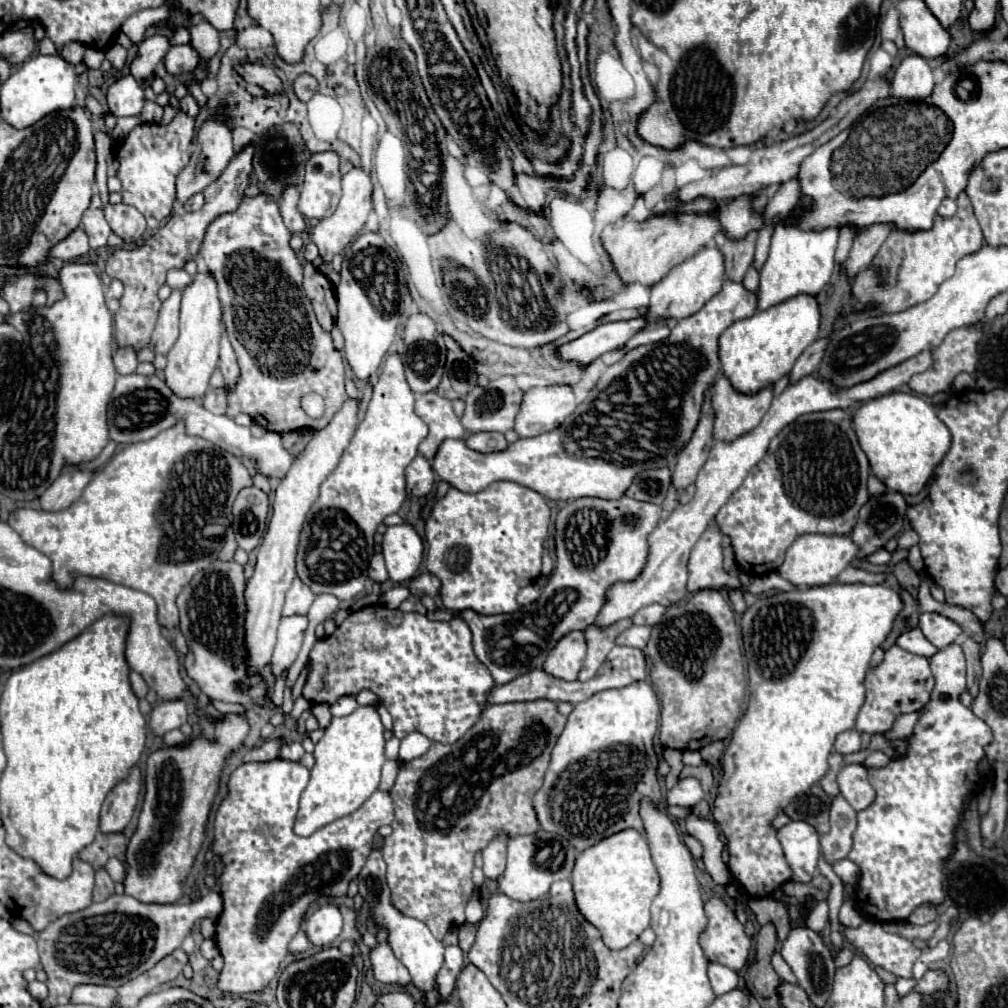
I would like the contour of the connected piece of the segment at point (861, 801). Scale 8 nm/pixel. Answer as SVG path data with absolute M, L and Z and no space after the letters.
M848 764L838 774L838 786L840 794L846 798L846 802L858 812L868 808L874 802L874 788L868 782L866 768L860 764Z

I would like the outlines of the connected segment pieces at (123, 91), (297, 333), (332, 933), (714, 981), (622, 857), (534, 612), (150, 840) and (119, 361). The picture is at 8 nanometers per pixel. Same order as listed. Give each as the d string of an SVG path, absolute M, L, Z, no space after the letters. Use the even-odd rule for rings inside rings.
M134 76L120 78L108 90L108 106L114 116L138 116L144 102L144 88Z
M260 194L256 198L244 198L238 210L220 214L208 226L200 258L204 266L216 276L220 302L224 312L224 324L228 338L238 356L238 366L242 376L236 388L228 396L228 416L234 418L240 412L250 414L260 426L272 432L292 432L300 428L322 430L340 406L348 400L344 390L344 364L342 354L334 350L332 338L316 320L312 304L308 302L302 288L302 264L298 262L294 250L290 248L290 232L282 222L278 204L272 196ZM308 392L316 392L326 402L326 414L320 420L312 420L300 406L300 398Z
M334 904L318 906L304 924L304 930L314 946L328 946L342 932L342 914L338 906Z
M720 964L708 966L708 978L710 978L712 990L716 996L726 994L738 986L738 974L726 966L720 966Z
M622 830L610 838L600 840L596 846L586 848L578 858L576 866L572 870L572 890L576 898L576 906L592 926L596 926L602 934L602 942L610 950L622 950L624 946L638 940L638 936L650 926L650 904L656 898L660 890L660 878L654 868L654 862L650 858L648 842L644 836L640 836L636 830Z
M622 496L618 500L570 500L556 516L556 568L540 598L514 614L482 616L464 610L460 616L474 634L474 652L492 672L496 684L542 668L546 654L572 630L586 630L606 602L606 590L616 582L638 578L648 558L648 534L662 518L662 508ZM564 590L578 594L564 594Z
M226 714L220 724L200 718L202 738L180 748L162 748L148 756L146 796L138 818L138 828L126 848L128 876L126 894L148 904L172 904L184 894L182 880L188 876L196 854L204 842L204 830L210 814L218 778L226 756L236 750L248 734L248 722L240 714Z
M132 346L118 348L114 352L114 366L116 366L118 374L132 374L136 370L136 366L138 366L136 350L132 350Z

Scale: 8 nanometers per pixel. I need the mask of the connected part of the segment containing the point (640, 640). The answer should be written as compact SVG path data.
M630 626L628 630L624 630L622 634L618 634L616 638L616 644L622 644L622 646L630 646L630 648L638 648L642 650L650 638L650 626Z

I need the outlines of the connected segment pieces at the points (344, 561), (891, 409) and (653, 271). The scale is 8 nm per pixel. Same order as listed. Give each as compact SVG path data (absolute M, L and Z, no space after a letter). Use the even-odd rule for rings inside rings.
M394 352L386 358L382 374L378 382L372 386L372 400L366 408L364 420L358 424L338 466L322 482L320 496L312 504L312 510L308 512L300 534L296 572L302 578L302 582L312 588L314 594L334 594L340 600L350 600L364 590L364 582L368 578L368 564L374 554L376 528L386 516L398 512L402 502L406 500L404 470L414 460L418 444L426 438L426 434L428 426L414 412L414 392L406 382L400 354Z
M890 392L862 404L852 418L860 444L870 460L870 468L888 490L918 494L950 448L950 430L936 416L934 406L916 394Z
M670 196L670 202L672 206L666 210L650 210L644 220L626 220L620 226L604 228L604 248L608 250L618 274L626 284L656 284L674 266L702 250L706 244L712 244L714 234L720 230L716 212L728 204L728 200L718 202L714 198L694 198L692 202L680 202L676 196Z

